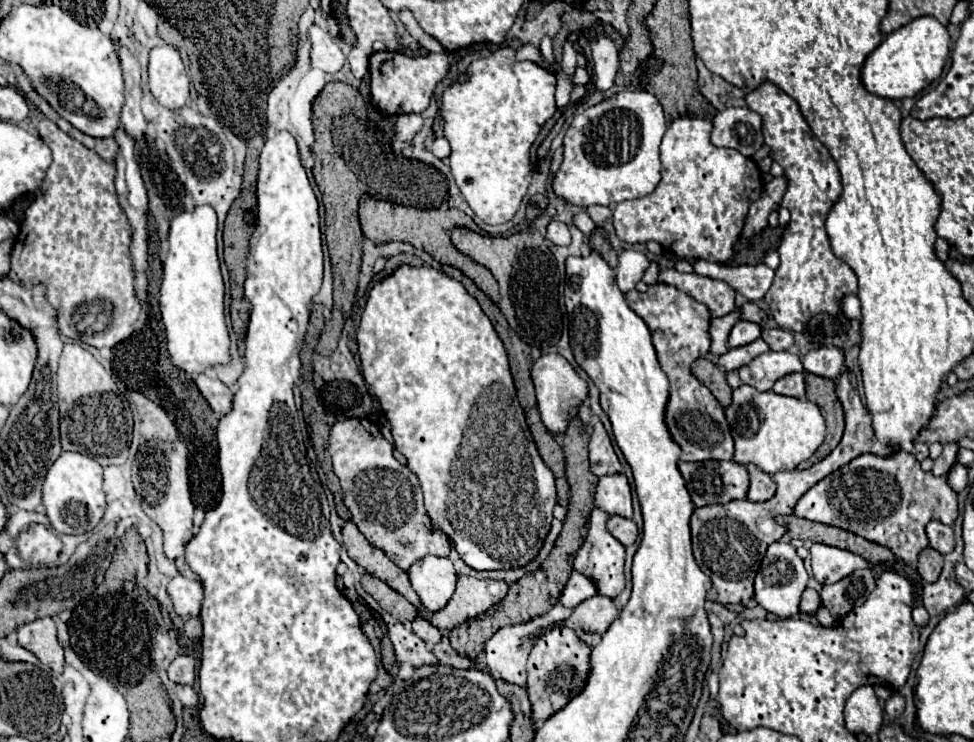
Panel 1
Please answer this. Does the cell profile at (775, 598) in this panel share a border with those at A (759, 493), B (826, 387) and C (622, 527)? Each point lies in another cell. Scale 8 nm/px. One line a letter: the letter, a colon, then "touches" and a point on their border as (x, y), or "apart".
A: apart
B: apart
C: apart

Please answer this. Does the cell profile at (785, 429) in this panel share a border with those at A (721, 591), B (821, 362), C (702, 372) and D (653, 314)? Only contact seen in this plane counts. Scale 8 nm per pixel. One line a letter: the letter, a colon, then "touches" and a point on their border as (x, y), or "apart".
A: touches (785, 469)
B: apart
C: touches (731, 399)
D: touches (731, 432)

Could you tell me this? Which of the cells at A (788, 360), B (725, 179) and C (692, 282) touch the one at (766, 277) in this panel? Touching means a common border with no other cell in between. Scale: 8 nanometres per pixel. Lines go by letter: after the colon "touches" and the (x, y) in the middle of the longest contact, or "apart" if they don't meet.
A: apart
B: touches (710, 261)
C: touches (717, 278)

